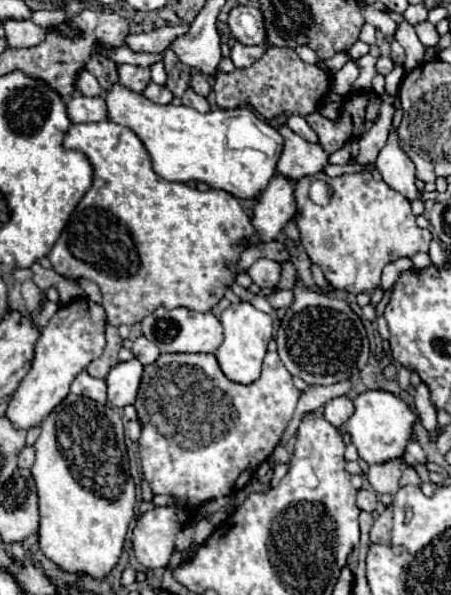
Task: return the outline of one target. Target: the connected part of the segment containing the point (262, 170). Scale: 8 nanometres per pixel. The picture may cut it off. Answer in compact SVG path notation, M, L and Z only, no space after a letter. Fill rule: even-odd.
M120 82L110 90L104 90L102 98L106 102L108 120L128 126L142 140L150 154L154 172L164 180L196 180L226 190L236 198L256 198L276 174L280 148L272 148L266 138L280 138L280 134L250 108L216 108L208 114L200 114L184 104L156 104L144 94L124 88Z

